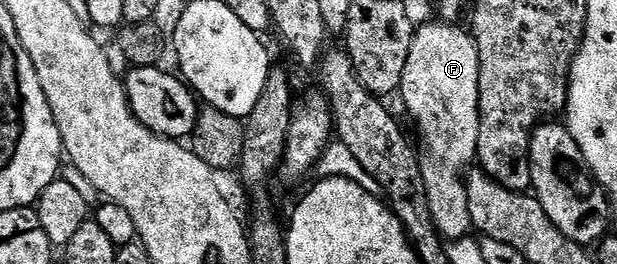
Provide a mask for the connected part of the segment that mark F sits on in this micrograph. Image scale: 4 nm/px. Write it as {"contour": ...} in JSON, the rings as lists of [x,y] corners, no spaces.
{"contour":[[[432,22],[414,30],[399,99],[417,122],[417,131],[429,150],[429,159],[421,159],[421,172],[433,224],[442,240],[452,241],[473,231],[463,176],[468,163],[476,160],[479,145],[479,49],[472,34],[461,25]]]}

